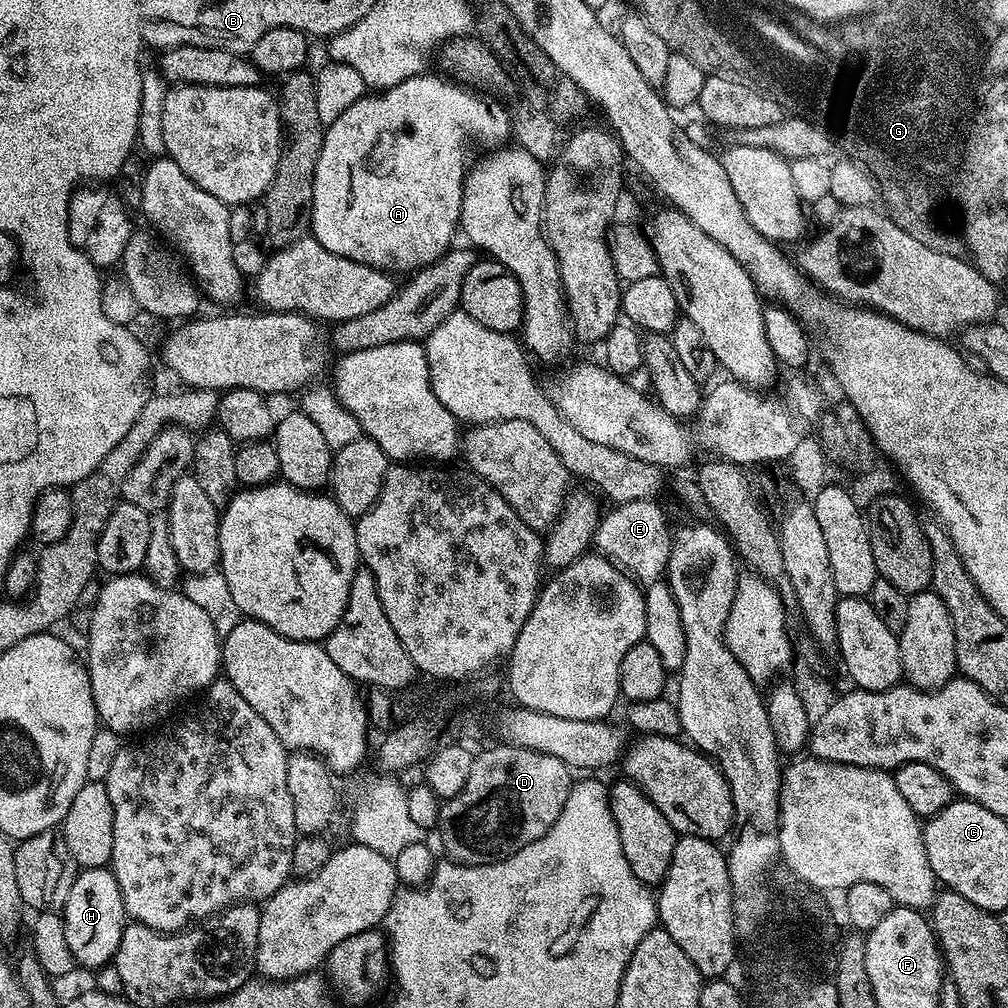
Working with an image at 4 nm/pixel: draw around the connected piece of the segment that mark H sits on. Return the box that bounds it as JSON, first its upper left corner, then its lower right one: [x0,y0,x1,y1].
[62,867,126,970]

